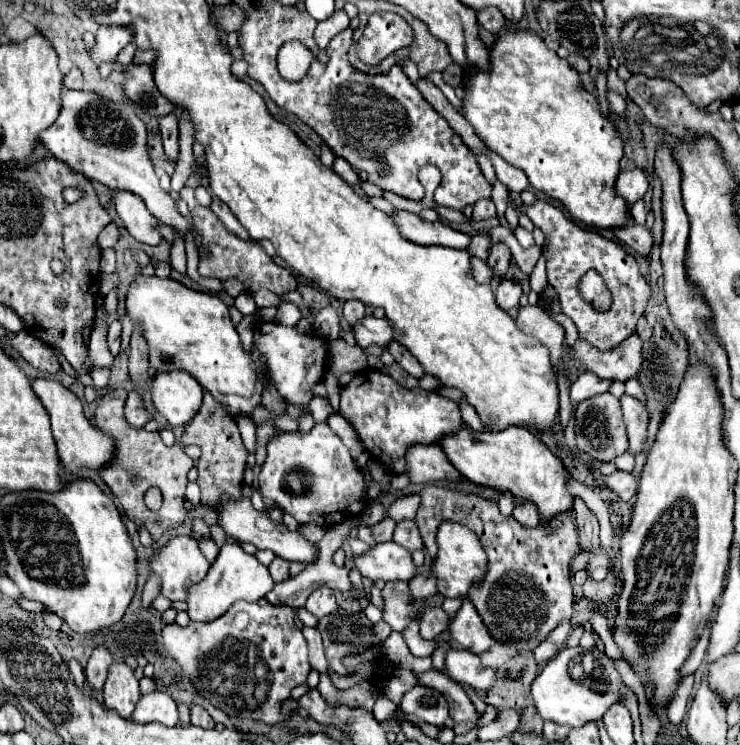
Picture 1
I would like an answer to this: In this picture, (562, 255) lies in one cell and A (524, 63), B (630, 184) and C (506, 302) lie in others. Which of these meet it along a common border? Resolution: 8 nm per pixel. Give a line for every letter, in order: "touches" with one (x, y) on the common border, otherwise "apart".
A: touches (566, 213)
B: apart
C: apart

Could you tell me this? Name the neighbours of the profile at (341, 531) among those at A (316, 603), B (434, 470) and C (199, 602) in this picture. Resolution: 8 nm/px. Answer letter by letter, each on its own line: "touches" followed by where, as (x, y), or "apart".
A: touches (317, 588)
B: apart
C: touches (269, 590)

